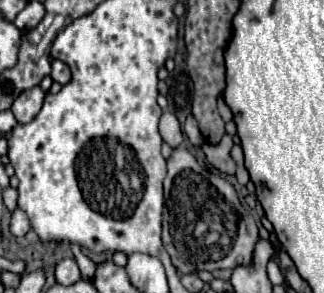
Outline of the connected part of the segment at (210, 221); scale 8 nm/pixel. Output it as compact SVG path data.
M176 147L168 159L168 175L164 179L164 223L162 223L162 243L164 249L170 253L176 269L188 273L188 267L194 271L236 269L240 265L248 267L252 265L258 239L260 239L258 227L248 209L240 203L234 187L218 173L212 173L206 167L198 165L194 155L186 147Z

